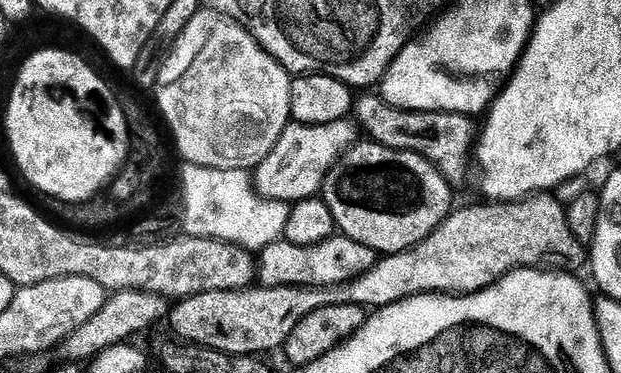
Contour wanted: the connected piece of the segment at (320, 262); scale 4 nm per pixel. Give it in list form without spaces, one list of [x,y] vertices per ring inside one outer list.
[[[334,236],[314,246],[280,240],[260,251],[259,282],[261,286],[338,286],[367,273],[378,260],[376,250],[344,236]]]

